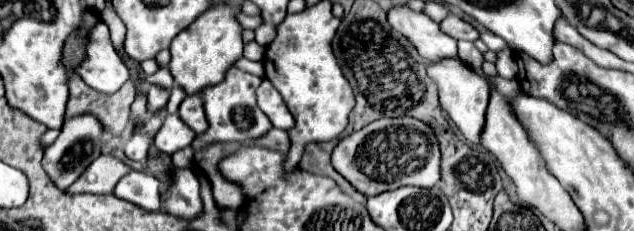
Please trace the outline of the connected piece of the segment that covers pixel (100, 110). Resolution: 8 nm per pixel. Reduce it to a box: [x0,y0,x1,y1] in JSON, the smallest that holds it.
[62,52,134,136]

